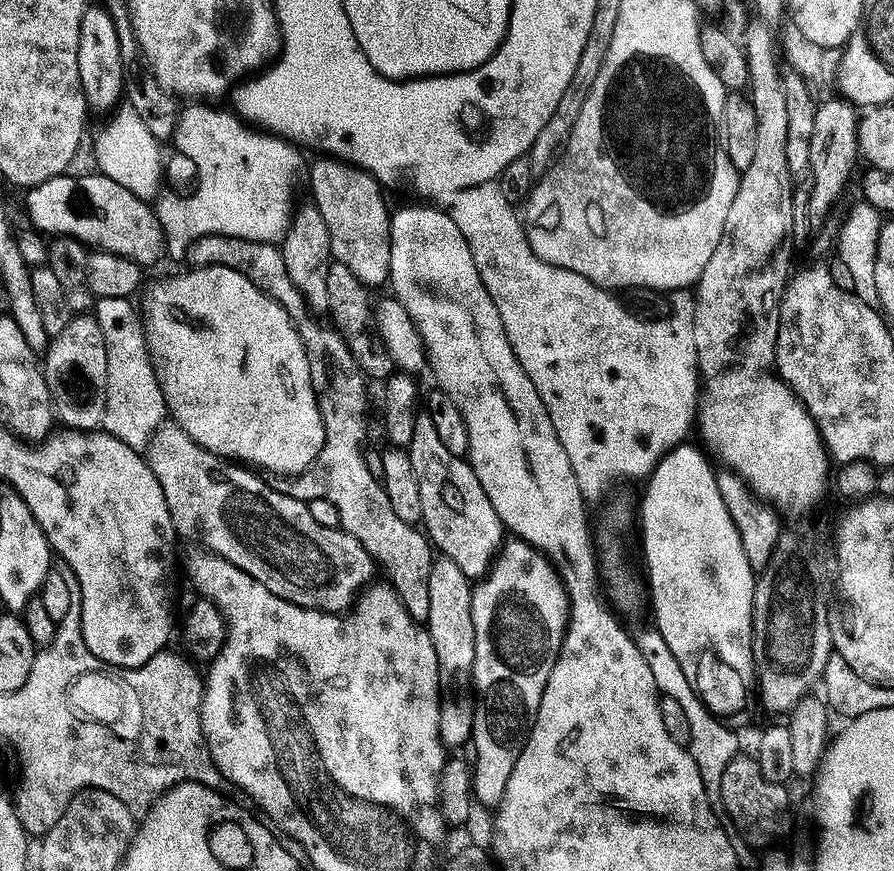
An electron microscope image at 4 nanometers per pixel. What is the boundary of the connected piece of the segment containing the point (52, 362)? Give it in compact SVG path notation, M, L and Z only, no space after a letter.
M88 314L75 317L63 334L51 341L44 362L57 419L67 429L99 432L106 424L106 398L109 386L109 350L99 321Z

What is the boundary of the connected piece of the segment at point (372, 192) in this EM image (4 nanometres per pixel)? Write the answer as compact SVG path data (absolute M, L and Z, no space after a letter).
M320 158L312 168L314 207L322 214L330 230L330 246L335 263L350 266L362 283L373 290L387 285L392 278L392 212L384 201L385 189L368 172L335 158Z

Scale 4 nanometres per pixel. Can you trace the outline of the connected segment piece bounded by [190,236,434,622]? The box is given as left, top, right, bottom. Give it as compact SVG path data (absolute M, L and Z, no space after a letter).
M207 236L202 238L198 243L192 245L190 249L190 260L193 260L193 265L196 268L229 268L230 270L238 270L238 274L245 276L249 282L254 286L258 286L258 290L262 290L272 299L274 302L278 302L281 306L288 311L292 321L296 323L297 328L300 330L300 336L304 339L304 345L308 351L308 357L310 358L310 370L312 371L312 385L316 391L316 397L318 398L318 406L320 407L320 413L324 419L324 425L326 426L326 442L324 443L324 449L322 454L318 454L318 458L312 463L312 465L300 476L291 477L287 480L284 478L277 479L275 481L274 487L277 492L282 492L284 495L294 498L295 500L303 500L305 502L309 500L325 500L326 502L334 502L334 507L338 509L338 514L340 515L340 528L343 531L349 532L355 540L369 554L372 559L376 561L377 565L389 576L387 579L390 581L391 587L396 589L396 593L400 595L400 599L404 601L406 607L408 607L408 612L410 615L416 617L417 620L424 622L427 621L428 615L430 614L430 570L432 569L434 563L434 549L432 547L431 540L428 539L427 535L419 527L402 522L402 518L398 518L398 513L394 511L394 506L390 506L390 498L386 494L383 483L378 479L378 477L373 474L368 465L369 457L364 456L364 443L368 440L368 408L364 404L328 404L328 396L364 396L368 392L368 387L370 387L370 381L367 376L365 376L364 371L358 366L358 362L354 358L354 354L348 349L348 345L345 343L344 337L340 335L339 331L335 327L329 326L327 328L324 324L319 324L318 321L312 320L314 317L313 309L309 308L307 301L304 300L304 296L298 290L298 286L294 282L294 278L290 278L290 270L286 268L286 258L284 257L283 251L275 244L263 244L262 242L246 242L242 238L226 238L225 236Z

